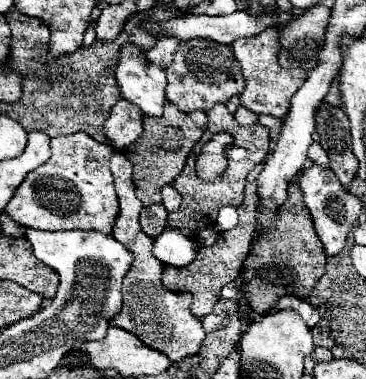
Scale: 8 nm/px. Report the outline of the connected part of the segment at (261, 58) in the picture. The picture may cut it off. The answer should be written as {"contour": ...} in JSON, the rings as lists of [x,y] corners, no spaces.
{"contour":[[[267,27],[265,31],[261,31],[261,35],[251,35],[251,37],[237,39],[237,41],[233,41],[231,49],[233,49],[233,55],[235,55],[235,59],[241,67],[243,77],[245,77],[245,89],[239,95],[241,105],[255,111],[257,115],[269,113],[273,117],[283,119],[289,111],[289,99],[297,93],[301,83],[305,83],[307,71],[285,69],[285,67],[279,65],[279,51],[281,51],[279,27]]]}

